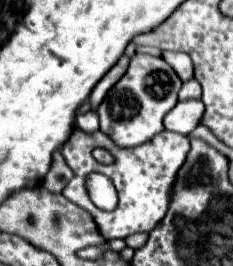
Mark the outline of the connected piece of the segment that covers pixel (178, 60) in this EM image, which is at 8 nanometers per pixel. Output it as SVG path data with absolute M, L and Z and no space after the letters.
M164 52L163 58L177 72L179 78L185 82L194 77L194 66L190 56L181 52Z

